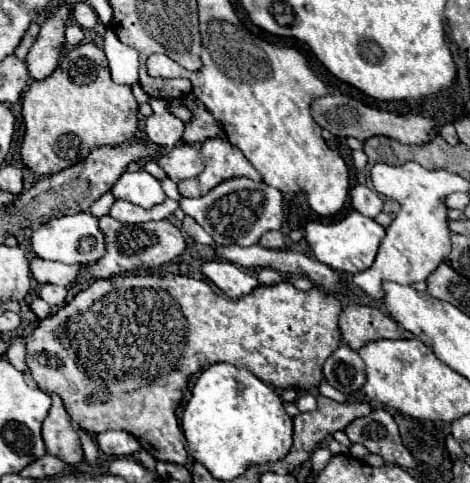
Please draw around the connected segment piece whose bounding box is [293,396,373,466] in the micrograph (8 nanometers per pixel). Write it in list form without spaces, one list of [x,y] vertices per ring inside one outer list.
[[[317,396],[317,410],[305,412],[293,418],[295,438],[293,448],[297,448],[297,466],[303,464],[317,444],[333,434],[335,430],[345,430],[355,418],[367,416],[373,410],[369,402],[335,402],[325,396]]]

